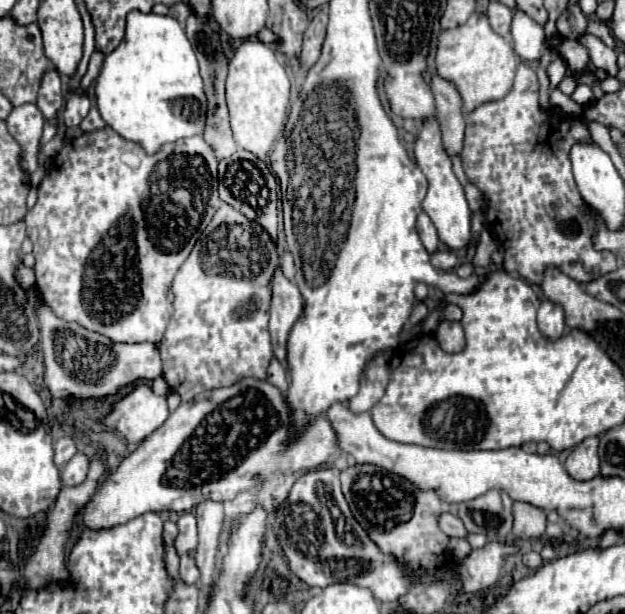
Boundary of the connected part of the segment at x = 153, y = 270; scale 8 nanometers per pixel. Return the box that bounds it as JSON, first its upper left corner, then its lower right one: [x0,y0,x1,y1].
[24,127,220,343]

